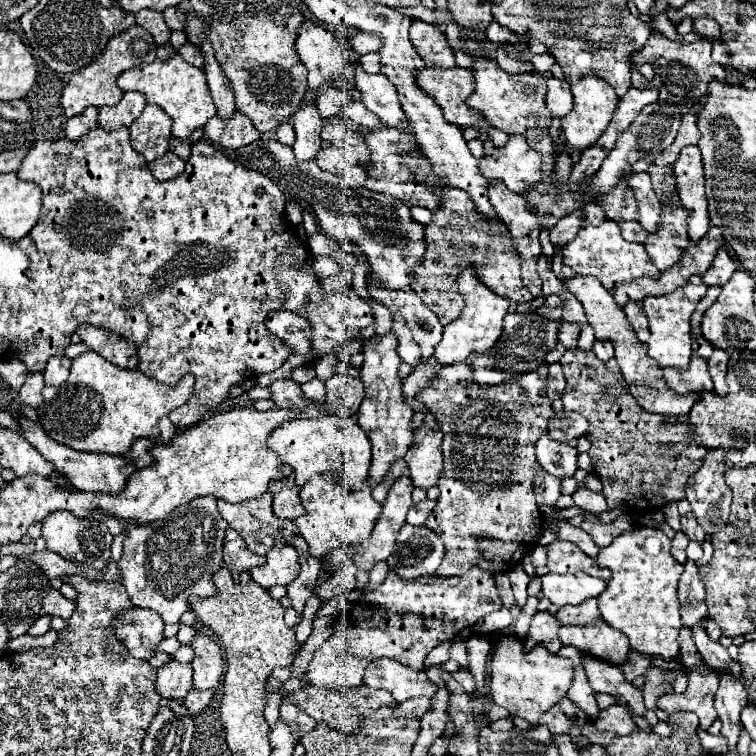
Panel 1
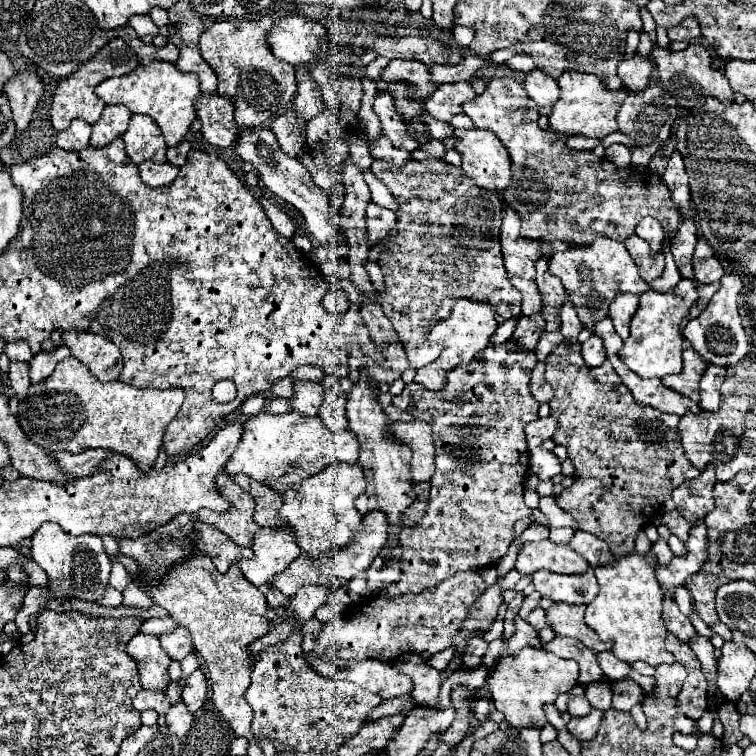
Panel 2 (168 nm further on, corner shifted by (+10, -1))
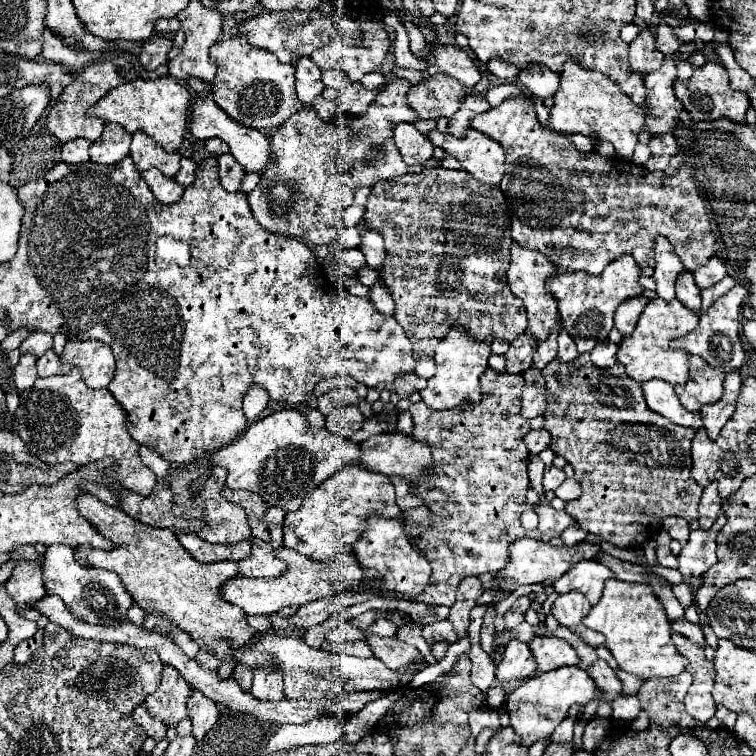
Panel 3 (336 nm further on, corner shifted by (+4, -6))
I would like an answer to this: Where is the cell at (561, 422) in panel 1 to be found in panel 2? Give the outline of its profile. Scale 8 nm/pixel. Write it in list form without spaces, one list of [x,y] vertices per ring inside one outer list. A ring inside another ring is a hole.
[[[546,416],[546,418],[538,418],[534,422],[530,422],[524,432],[526,432],[526,440],[528,440],[528,448],[538,448],[542,446],[544,440],[552,438],[554,432],[558,430],[558,420],[554,416]]]

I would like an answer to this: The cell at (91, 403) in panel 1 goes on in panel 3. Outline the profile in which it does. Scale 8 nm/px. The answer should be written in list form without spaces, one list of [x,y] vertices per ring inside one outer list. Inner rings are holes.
[[[72,369],[68,375],[56,375],[56,377],[38,377],[36,383],[20,393],[20,405],[14,415],[14,431],[22,437],[26,447],[32,455],[38,459],[54,465],[54,463],[76,463],[76,465],[88,465],[94,461],[100,461],[104,457],[110,457],[116,463],[114,475],[124,489],[134,491],[142,497],[148,497],[156,485],[156,475],[142,463],[138,453],[138,443],[130,437],[126,429],[126,413],[114,399],[114,395],[108,389],[90,389],[80,377],[80,371]]]

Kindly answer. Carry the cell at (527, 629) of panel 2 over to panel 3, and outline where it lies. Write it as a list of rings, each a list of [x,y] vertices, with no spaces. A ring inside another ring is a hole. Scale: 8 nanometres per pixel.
[[[510,641],[504,649],[502,661],[496,665],[496,679],[500,683],[526,679],[536,673],[536,663],[532,663],[532,653],[522,641]]]

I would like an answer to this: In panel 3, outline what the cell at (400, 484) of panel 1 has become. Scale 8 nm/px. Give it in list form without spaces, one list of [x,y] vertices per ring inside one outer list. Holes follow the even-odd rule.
[[[278,549],[276,551],[276,557],[286,561],[286,571],[276,577],[276,579],[248,579],[248,577],[234,577],[234,579],[228,579],[222,589],[220,589],[220,595],[224,601],[232,603],[232,605],[238,605],[246,615],[270,615],[270,613],[278,613],[280,609],[284,607],[290,607],[290,605],[296,605],[296,607],[302,607],[310,601],[316,601],[316,599],[322,599],[322,597],[328,597],[336,591],[342,591],[344,587],[350,587],[350,585],[358,585],[360,579],[364,577],[364,569],[354,563],[354,565],[338,565],[338,563],[320,563],[320,561],[314,561],[314,559],[308,559],[292,549]]]

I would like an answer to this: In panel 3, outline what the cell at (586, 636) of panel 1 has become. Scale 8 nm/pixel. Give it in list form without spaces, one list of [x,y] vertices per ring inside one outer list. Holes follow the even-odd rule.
[[[570,591],[566,595],[556,597],[556,601],[552,603],[552,615],[558,619],[560,625],[578,633],[588,645],[596,647],[596,645],[604,643],[604,637],[582,625],[582,619],[588,615],[590,607],[592,605],[588,603],[588,599],[584,599],[584,595],[580,591]]]

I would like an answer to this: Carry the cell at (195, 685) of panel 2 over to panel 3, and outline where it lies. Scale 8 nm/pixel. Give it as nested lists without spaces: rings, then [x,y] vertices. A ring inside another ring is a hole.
[[[194,691],[194,695],[188,699],[186,703],[188,707],[188,717],[192,721],[192,729],[194,729],[194,739],[202,741],[204,735],[212,729],[212,725],[220,719],[220,713],[216,709],[216,703],[210,701],[208,697],[204,697],[202,693]]]

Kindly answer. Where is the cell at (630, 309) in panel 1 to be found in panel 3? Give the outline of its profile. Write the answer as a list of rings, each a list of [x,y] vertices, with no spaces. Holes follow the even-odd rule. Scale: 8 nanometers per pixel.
[[[632,297],[618,305],[614,313],[614,325],[622,335],[630,335],[632,327],[636,327],[636,319],[640,317],[640,311],[644,311],[648,299],[646,297]]]

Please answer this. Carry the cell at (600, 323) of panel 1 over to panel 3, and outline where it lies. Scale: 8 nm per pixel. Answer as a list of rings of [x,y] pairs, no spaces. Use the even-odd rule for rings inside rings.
[[[654,379],[650,383],[642,383],[642,387],[644,387],[646,403],[654,413],[668,417],[672,423],[682,425],[682,427],[692,427],[692,429],[702,427],[704,421],[698,417],[698,413],[690,413],[682,407],[682,403],[678,401],[674,387],[670,383]]]

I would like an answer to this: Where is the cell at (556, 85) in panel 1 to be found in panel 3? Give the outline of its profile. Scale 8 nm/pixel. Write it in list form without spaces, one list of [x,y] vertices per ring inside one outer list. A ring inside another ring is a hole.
[[[528,65],[524,69],[520,69],[518,81],[536,97],[546,99],[552,97],[558,91],[558,73],[552,73],[548,67],[544,65]]]

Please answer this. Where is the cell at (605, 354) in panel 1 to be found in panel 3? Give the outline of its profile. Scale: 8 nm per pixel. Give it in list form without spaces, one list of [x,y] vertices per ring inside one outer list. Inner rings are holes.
[[[602,341],[592,349],[592,363],[596,367],[612,367],[616,363],[616,343]]]

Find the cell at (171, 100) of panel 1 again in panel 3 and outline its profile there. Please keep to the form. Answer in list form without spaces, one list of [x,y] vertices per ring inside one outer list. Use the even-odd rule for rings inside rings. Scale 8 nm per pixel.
[[[158,77],[152,81],[136,79],[112,89],[108,95],[104,95],[104,99],[92,105],[92,109],[88,111],[88,117],[98,117],[106,123],[118,123],[130,135],[136,131],[144,131],[146,135],[156,139],[164,151],[172,153],[182,145],[188,111],[190,111],[188,89],[170,77]]]

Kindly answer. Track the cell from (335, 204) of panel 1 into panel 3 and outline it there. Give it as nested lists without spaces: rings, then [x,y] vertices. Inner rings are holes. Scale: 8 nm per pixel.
[[[208,95],[204,97],[196,97],[192,101],[192,107],[190,107],[190,133],[196,137],[196,139],[210,139],[210,137],[218,137],[222,139],[228,147],[230,147],[230,153],[234,155],[234,159],[246,169],[246,171],[252,171],[252,173],[260,173],[264,171],[264,167],[268,167],[268,163],[272,163],[272,153],[270,153],[270,139],[264,137],[260,131],[256,129],[248,129],[244,125],[238,125],[236,121],[228,119],[228,115],[224,115],[224,111],[220,111],[220,107],[216,107],[214,99]]]

